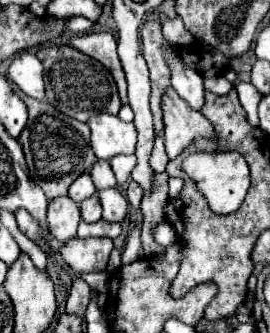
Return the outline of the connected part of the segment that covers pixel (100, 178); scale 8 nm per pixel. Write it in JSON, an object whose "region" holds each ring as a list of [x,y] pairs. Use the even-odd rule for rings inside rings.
{"region":[[[97,161],[91,169],[91,179],[95,183],[95,187],[101,191],[101,189],[107,189],[107,187],[117,187],[115,183],[115,175],[111,171],[111,165],[109,161]]]}

